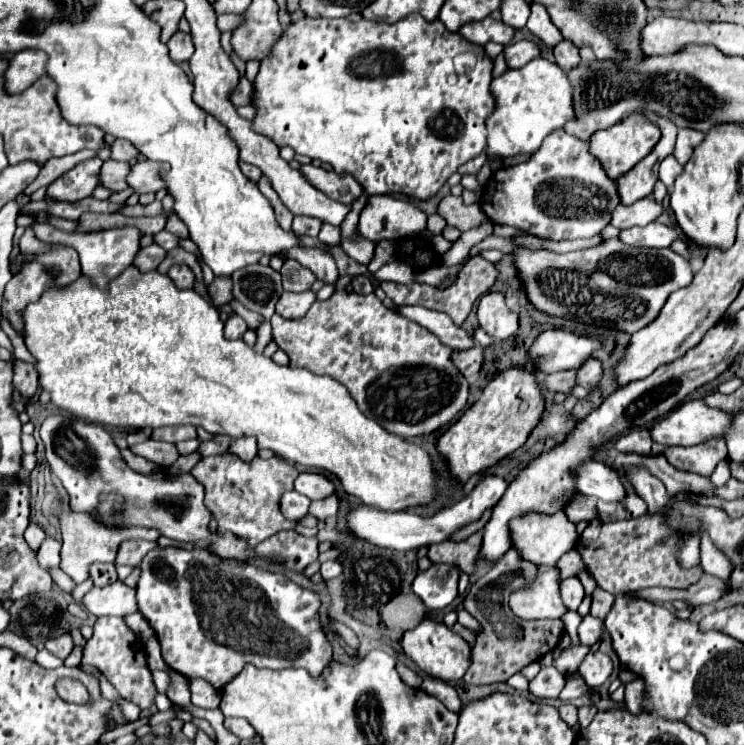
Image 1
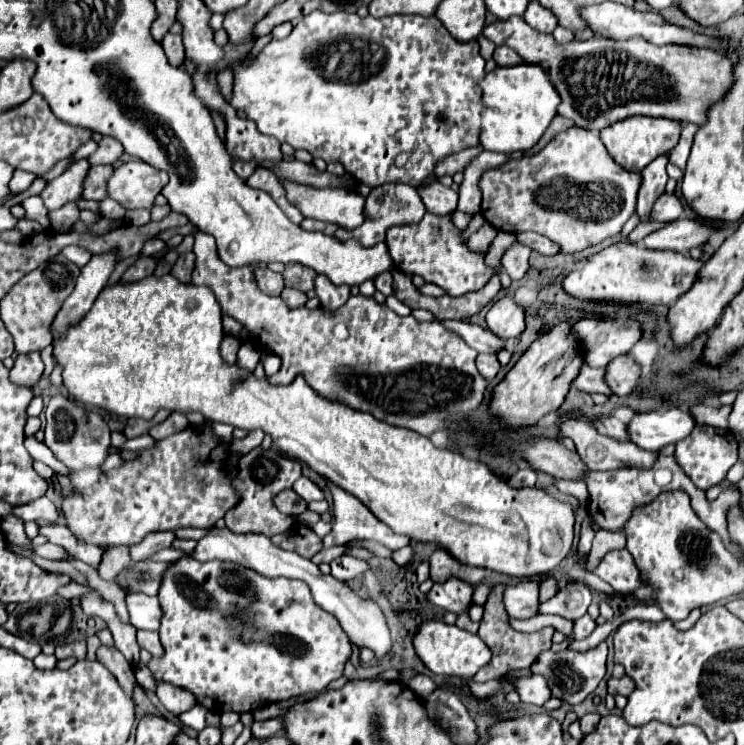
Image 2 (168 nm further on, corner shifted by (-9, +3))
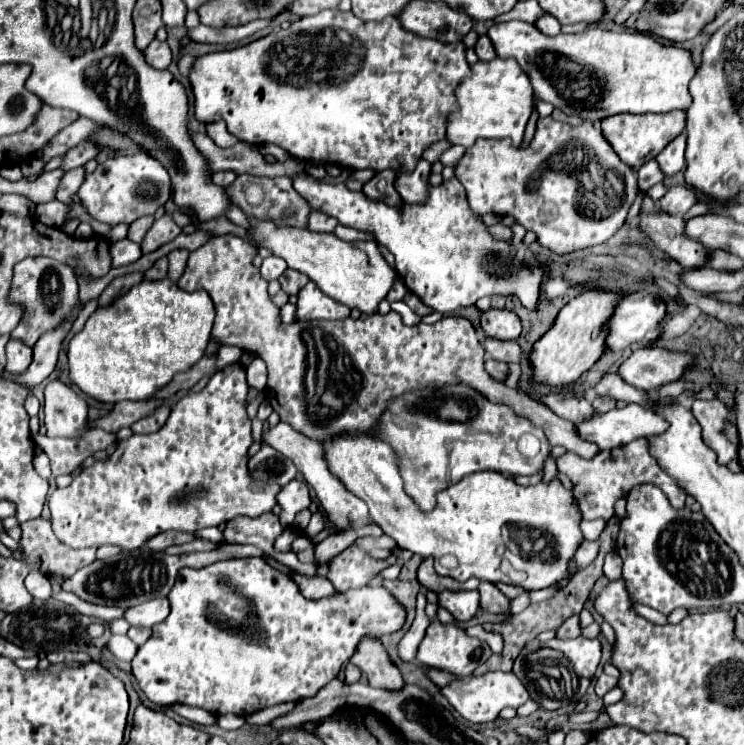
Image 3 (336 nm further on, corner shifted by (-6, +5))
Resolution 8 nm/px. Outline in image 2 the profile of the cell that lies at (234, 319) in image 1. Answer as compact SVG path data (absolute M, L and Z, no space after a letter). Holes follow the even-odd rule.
M227 335L227 337L221 341L221 357L225 357L225 361L233 365L235 359L237 359L239 347L241 347L241 343L239 343L235 337L229 337L229 335Z

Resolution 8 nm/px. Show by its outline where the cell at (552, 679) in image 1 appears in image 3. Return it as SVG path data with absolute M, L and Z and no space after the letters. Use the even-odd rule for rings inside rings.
M490 671L490 673L484 673L480 677L468 677L464 681L454 681L450 685L446 685L442 689L442 693L454 705L454 709L464 719L468 719L470 723L488 723L488 721L494 721L504 707L518 709L520 705L524 705L530 699L530 693L526 691L524 683L512 671L510 673Z

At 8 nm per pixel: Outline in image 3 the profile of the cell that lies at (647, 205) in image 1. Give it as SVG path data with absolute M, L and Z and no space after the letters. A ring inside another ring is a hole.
M674 185L668 189L668 193L660 199L660 207L662 211L666 213L672 213L672 215L682 215L686 213L692 205L696 203L696 195L692 189L684 187L684 185Z

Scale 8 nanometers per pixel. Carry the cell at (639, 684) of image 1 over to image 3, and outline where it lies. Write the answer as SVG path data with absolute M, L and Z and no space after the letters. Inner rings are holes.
M600 675L598 677L598 681L596 681L596 685L594 685L594 689L596 689L596 695L598 697L604 697L610 689L614 689L618 685L618 679L616 677L608 677L608 675Z

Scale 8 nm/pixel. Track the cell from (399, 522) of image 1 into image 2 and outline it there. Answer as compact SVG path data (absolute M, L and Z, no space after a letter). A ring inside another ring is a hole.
M327 483L327 489L333 495L333 529L323 539L323 547L330 548L333 545L345 545L349 541L379 541L389 549L401 549L409 545L409 537L401 537L393 533L385 523L377 521L357 497L345 493L341 487Z

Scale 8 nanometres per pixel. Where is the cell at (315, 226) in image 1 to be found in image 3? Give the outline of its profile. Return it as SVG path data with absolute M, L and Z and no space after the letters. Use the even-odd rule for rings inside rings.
M312 211L308 217L308 229L310 231L320 231L320 233L332 233L338 221L330 215L322 215L320 211Z

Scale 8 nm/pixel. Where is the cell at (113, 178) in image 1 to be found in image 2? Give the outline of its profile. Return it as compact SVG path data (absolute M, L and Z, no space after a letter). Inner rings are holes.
M95 165L89 169L85 181L83 181L83 191L81 199L105 199L105 181L111 177L113 167L111 165Z

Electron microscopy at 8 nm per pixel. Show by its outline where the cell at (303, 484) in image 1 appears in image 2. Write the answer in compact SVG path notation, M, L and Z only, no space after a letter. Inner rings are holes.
M301 477L301 479L297 479L295 481L295 485L293 485L293 491L303 499L303 501L319 501L319 499L323 499L323 491L311 481L311 479L307 479L307 477Z

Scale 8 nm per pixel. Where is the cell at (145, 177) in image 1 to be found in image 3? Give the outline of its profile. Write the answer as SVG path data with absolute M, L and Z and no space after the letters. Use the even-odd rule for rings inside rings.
M144 151L134 155L118 155L100 163L96 171L86 177L78 197L88 213L102 223L132 223L138 217L154 215L156 209L170 199L170 177L166 169Z

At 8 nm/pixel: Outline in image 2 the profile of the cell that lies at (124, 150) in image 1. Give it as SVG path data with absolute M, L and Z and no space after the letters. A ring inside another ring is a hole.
M103 137L99 141L99 147L93 155L87 157L87 161L91 165L111 165L115 163L119 157L123 155L123 149L121 149L121 143L119 141L113 141L113 137Z

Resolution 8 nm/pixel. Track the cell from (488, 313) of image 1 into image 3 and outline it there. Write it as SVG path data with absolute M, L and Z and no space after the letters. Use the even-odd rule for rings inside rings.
M488 309L482 315L482 329L494 339L518 339L522 327L516 313L506 309Z

